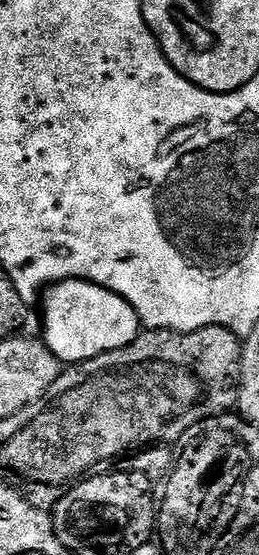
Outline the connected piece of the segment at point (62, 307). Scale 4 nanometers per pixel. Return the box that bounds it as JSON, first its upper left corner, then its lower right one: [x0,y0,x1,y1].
[44,279,143,363]

